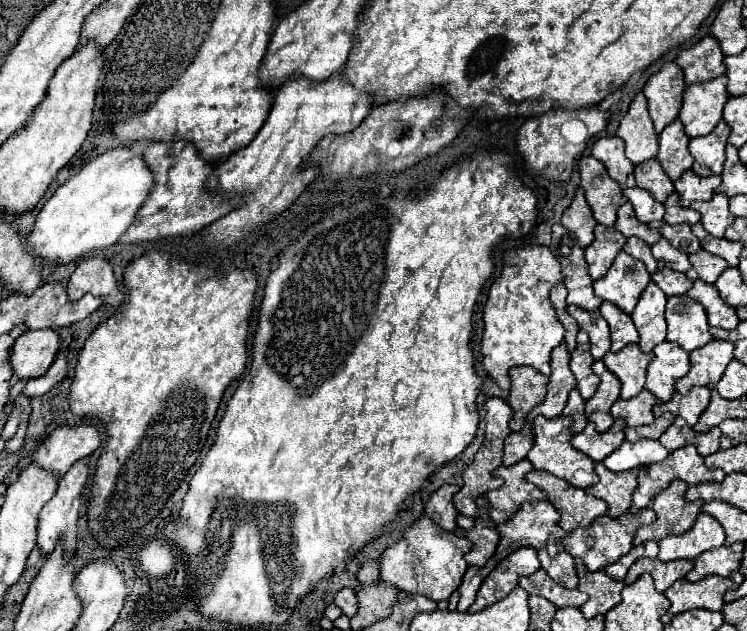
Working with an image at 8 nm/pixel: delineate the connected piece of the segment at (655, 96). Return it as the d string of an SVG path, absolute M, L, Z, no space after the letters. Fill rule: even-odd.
M667 61L645 85L643 93L649 101L649 113L655 125L655 131L661 133L673 119L677 119L681 109L685 81L681 67L675 61Z

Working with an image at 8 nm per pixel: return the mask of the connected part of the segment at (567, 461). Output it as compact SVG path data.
M559 415L555 419L537 417L533 421L533 447L531 447L529 455L527 455L527 459L531 461L535 471L547 471L547 473L551 473L551 475L555 475L559 479L569 481L573 487L587 489L593 483L597 483L597 475L593 471L595 463L587 455L583 455L581 451L571 447L573 433L569 431L569 423L571 423L571 419L563 417L563 415Z

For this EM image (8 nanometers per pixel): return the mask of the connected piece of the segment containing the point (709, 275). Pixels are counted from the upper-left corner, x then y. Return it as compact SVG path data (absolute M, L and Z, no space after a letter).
M697 251L697 253L693 253L693 255L689 255L689 261L691 261L691 269L685 273L691 281L695 281L695 279L701 279L701 281L705 281L705 283L715 283L717 279L719 279L719 275L725 271L725 267L729 267L727 263L725 263L725 259L721 259L721 257L715 257L715 255L711 255L711 253L707 253L707 251Z

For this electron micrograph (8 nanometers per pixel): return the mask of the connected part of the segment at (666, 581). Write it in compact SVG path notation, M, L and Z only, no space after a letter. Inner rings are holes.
M639 559L631 565L627 577L625 577L625 583L631 585L641 573L649 573L655 581L655 589L659 593L663 593L665 589L669 589L673 585L673 581L677 579L683 579L693 567L693 561L689 559L683 559L683 561L661 561L661 559Z

